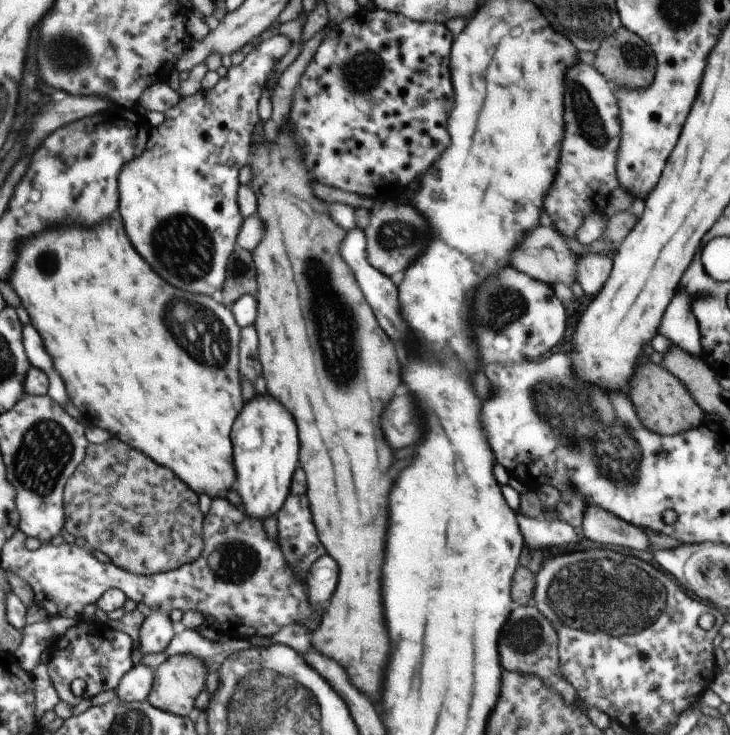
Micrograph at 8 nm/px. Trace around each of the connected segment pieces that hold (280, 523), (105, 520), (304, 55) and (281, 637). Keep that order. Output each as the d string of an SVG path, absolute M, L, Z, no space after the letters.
M290 494L290 498L284 501L276 515L278 544L290 568L304 578L314 560L326 554L312 524L308 498L304 494Z
M118 437L101 444L90 443L86 458L76 467L64 489L64 512L67 532L85 538L95 550L104 552L112 563L137 575L151 575L177 569L197 559L204 546L205 515L198 507L198 497L170 469L156 464L150 457L128 446Z
M323 31L313 35L311 40L304 42L298 57L283 71L277 85L273 88L271 92L272 116L263 123L263 135L269 141L273 141L277 137L279 128L286 122L298 81L325 38L326 35Z
M293 622L283 626L274 634L263 636L253 636L250 638L242 638L248 640L252 647L269 647L270 645L288 645L298 654L306 654L310 650L310 634L309 630L299 622Z

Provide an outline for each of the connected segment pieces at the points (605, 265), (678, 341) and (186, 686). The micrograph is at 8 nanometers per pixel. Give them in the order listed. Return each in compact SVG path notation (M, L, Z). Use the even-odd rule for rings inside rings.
M582 253L575 256L575 280L586 294L596 294L610 276L612 257L604 253Z
M676 292L668 310L664 312L660 332L664 332L676 347L692 356L700 356L702 343L699 324L694 316L691 296L686 292Z
M172 655L153 670L153 685L147 701L154 708L188 717L194 710L194 700L206 688L207 673L202 659L190 655Z

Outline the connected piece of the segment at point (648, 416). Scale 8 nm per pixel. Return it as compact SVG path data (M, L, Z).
M648 359L646 362L648 364L638 364L638 370L635 369L629 382L628 392L642 426L662 436L677 435L702 426L706 413L698 406L684 383L662 364L654 364Z

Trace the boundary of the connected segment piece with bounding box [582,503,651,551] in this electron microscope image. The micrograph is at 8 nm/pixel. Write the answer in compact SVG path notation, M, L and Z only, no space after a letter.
M590 503L584 511L582 530L598 544L651 551L644 530L594 503Z

